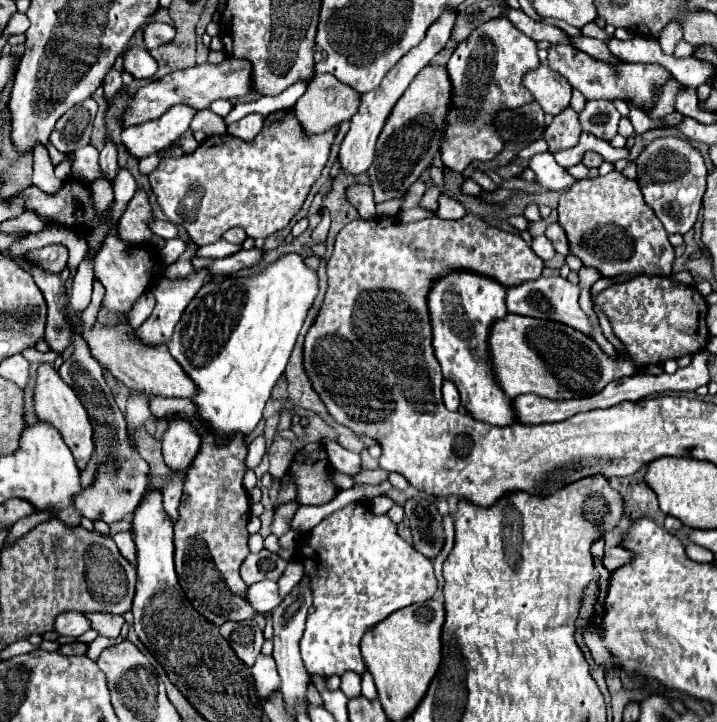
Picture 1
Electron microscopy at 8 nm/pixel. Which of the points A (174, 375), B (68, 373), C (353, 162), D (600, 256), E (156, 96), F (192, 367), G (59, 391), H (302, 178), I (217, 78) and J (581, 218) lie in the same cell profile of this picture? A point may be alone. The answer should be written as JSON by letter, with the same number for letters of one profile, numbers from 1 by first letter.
{"A":1,"B":2,"C":3,"D":4,"E":5,"F":6,"G":7,"H":8,"I":5,"J":4}

